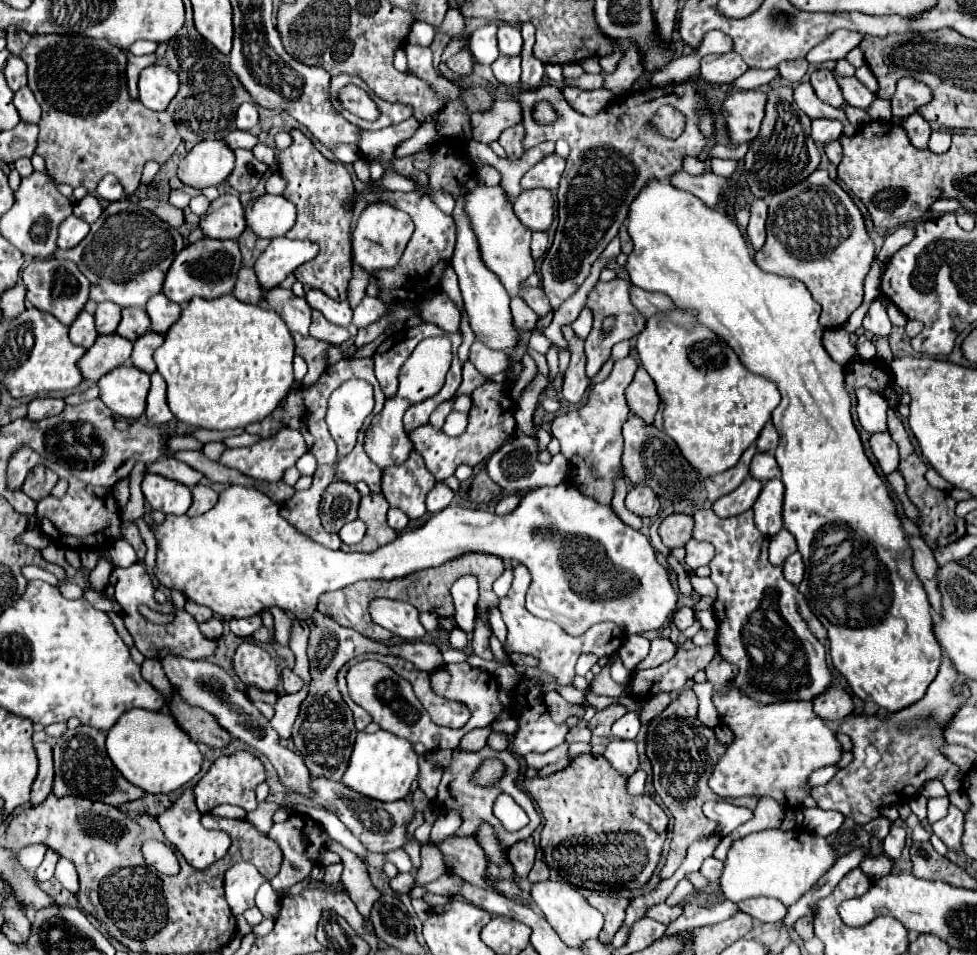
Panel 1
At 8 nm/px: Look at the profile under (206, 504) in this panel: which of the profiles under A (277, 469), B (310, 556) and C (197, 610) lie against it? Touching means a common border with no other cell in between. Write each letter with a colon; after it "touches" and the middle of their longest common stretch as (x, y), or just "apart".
A: apart
B: touches (204, 512)
C: apart

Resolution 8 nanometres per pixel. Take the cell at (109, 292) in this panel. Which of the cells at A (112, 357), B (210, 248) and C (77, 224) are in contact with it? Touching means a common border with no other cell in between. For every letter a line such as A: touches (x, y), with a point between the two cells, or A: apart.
A: apart
B: touches (169, 266)
C: touches (78, 242)

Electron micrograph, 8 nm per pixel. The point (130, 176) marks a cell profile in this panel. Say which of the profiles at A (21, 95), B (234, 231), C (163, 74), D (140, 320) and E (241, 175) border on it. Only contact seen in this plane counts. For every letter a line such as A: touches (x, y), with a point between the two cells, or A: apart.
A: touches (36, 101)
B: apart
C: touches (149, 108)
D: apart
E: apart

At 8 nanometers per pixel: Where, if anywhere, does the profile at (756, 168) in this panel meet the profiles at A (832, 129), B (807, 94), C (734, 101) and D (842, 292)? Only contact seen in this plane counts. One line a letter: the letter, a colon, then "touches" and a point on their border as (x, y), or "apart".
A: touches (811, 133)
B: touches (798, 106)
C: touches (763, 117)
D: touches (794, 184)

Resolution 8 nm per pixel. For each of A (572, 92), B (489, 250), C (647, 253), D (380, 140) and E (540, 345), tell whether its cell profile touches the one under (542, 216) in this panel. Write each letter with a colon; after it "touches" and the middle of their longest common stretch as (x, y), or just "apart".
A: apart
B: touches (519, 219)
C: apart
D: apart
E: apart

